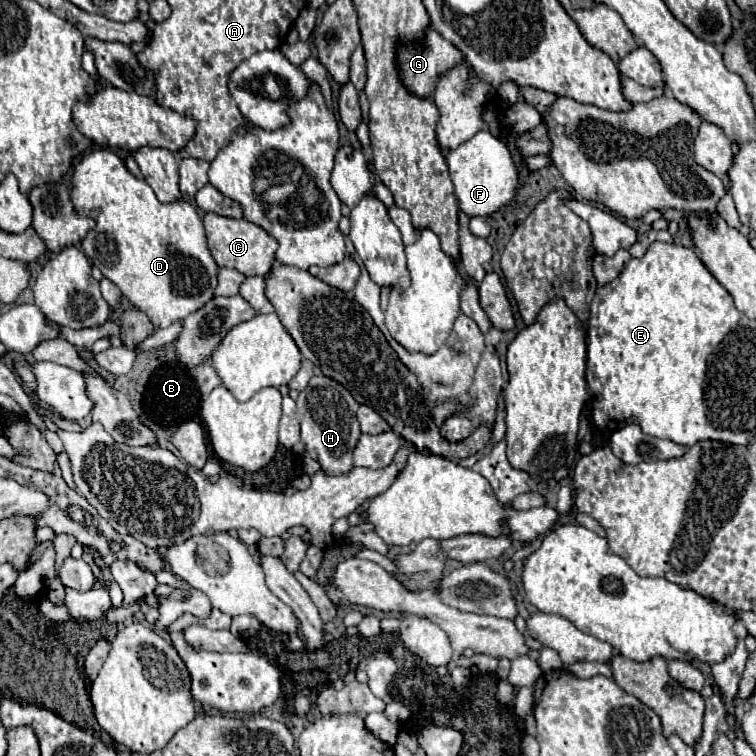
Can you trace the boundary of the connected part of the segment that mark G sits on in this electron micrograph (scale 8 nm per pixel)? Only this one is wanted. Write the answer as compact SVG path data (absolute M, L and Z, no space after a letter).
M432 24L426 28L426 36L422 38L422 42L404 40L404 42L396 44L396 70L398 70L400 82L406 86L406 90L410 94L414 94L418 98L434 98L440 76L464 62L466 62L466 56L452 42L442 38Z

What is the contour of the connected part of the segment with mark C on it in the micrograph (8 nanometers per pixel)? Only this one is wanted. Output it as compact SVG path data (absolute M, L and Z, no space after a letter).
M208 212L204 216L204 228L206 228L210 252L212 252L214 260L218 262L218 266L234 268L234 270L242 272L244 276L266 276L268 270L272 268L272 264L276 262L276 256L274 256L278 250L276 238L270 236L264 228L260 228L244 218L228 218Z

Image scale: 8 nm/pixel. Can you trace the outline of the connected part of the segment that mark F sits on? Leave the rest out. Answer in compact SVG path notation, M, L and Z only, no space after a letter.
M480 130L474 138L464 142L462 146L450 150L446 154L448 170L450 170L450 180L454 184L454 194L458 200L458 208L468 216L482 216L486 220L492 218L500 208L506 208L518 188L518 170L512 160L512 154L508 146L492 136L488 130Z

